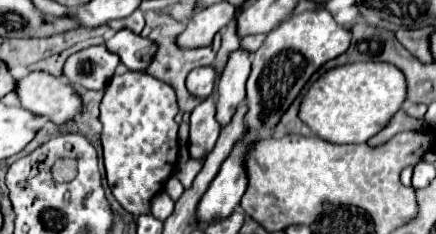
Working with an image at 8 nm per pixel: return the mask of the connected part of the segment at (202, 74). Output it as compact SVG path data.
M212 65L208 67L198 67L194 71L188 73L188 79L186 79L186 87L192 95L196 97L202 97L206 99L212 91L214 91L214 85L216 85L216 69Z

